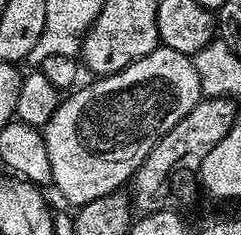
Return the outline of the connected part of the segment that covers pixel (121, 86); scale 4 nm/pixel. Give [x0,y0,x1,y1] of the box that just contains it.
[43,47,203,207]

